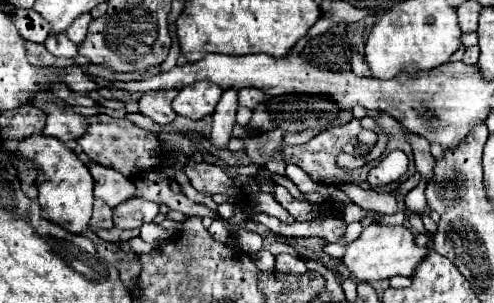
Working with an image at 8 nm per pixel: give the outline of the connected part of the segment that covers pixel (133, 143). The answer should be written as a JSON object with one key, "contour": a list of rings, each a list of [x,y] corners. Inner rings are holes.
{"contour":[[[91,115],[87,131],[77,139],[81,151],[95,163],[113,167],[125,177],[131,177],[133,171],[149,171],[161,165],[163,161],[163,147],[159,143],[159,137],[151,131],[145,131],[131,123],[129,119],[115,119],[109,115]]]}

